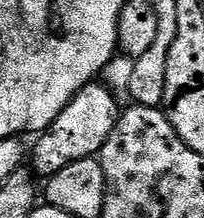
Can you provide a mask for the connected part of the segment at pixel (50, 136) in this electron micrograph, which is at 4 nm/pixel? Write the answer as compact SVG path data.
M95 81L81 87L78 96L63 109L60 117L56 117L56 121L52 121L52 125L37 136L32 164L35 176L43 180L51 179L60 173L60 169L64 169L64 165L97 156L117 125L119 114L119 100L114 98L114 92L105 82Z

